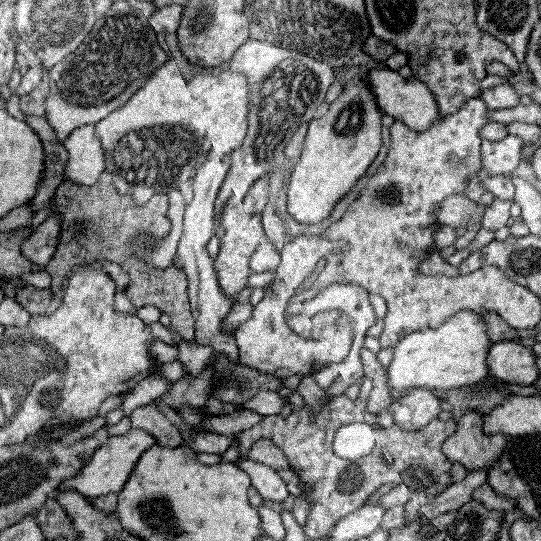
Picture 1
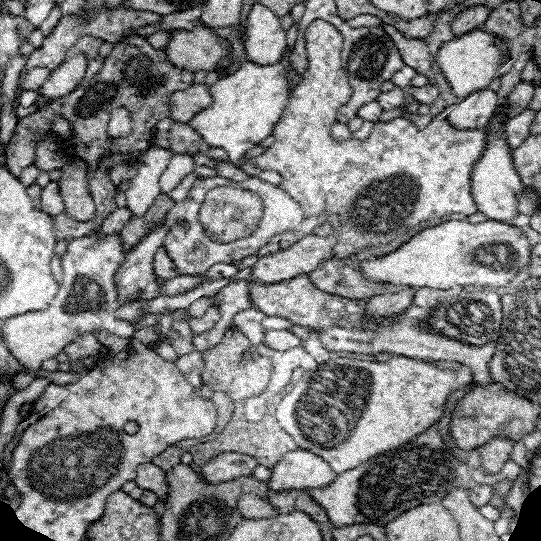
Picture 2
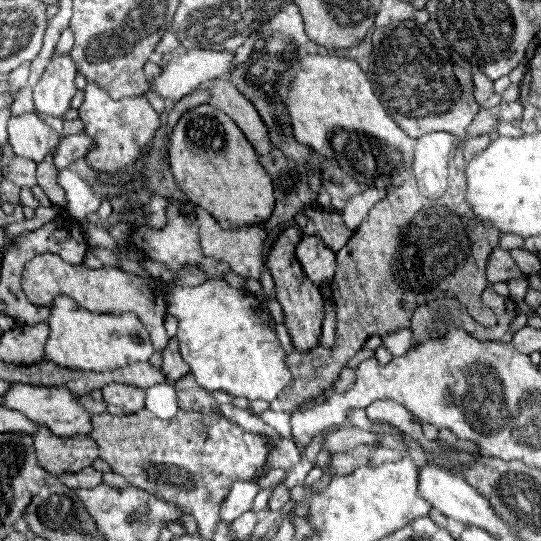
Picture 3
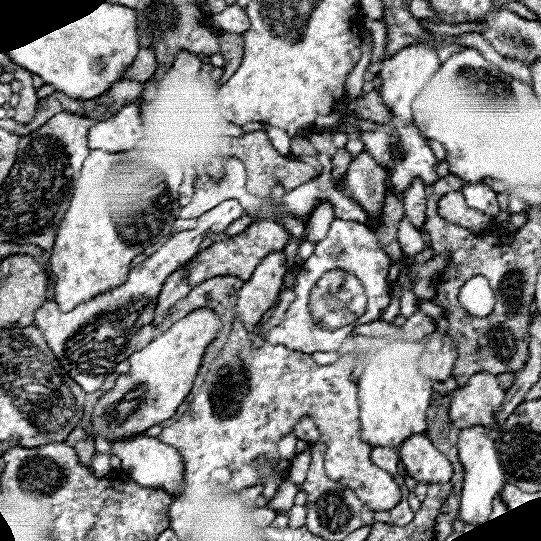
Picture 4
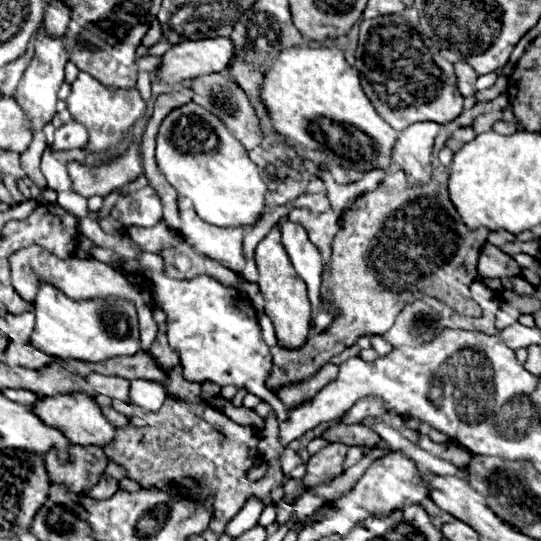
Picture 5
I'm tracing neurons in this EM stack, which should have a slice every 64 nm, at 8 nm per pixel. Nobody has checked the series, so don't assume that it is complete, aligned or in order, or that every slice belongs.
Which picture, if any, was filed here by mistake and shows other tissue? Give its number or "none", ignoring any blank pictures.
none

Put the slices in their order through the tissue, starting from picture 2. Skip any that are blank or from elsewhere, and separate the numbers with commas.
2, 4, 1, 3, 5

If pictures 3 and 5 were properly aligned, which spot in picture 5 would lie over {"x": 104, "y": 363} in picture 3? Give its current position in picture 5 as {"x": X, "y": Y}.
{"x": 91, "y": 354}

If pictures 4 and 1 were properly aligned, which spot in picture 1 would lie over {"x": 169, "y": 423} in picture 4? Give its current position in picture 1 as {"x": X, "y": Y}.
{"x": 387, "y": 135}

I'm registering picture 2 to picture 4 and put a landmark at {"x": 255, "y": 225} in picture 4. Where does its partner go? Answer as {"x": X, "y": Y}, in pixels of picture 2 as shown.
{"x": 263, "y": 308}

